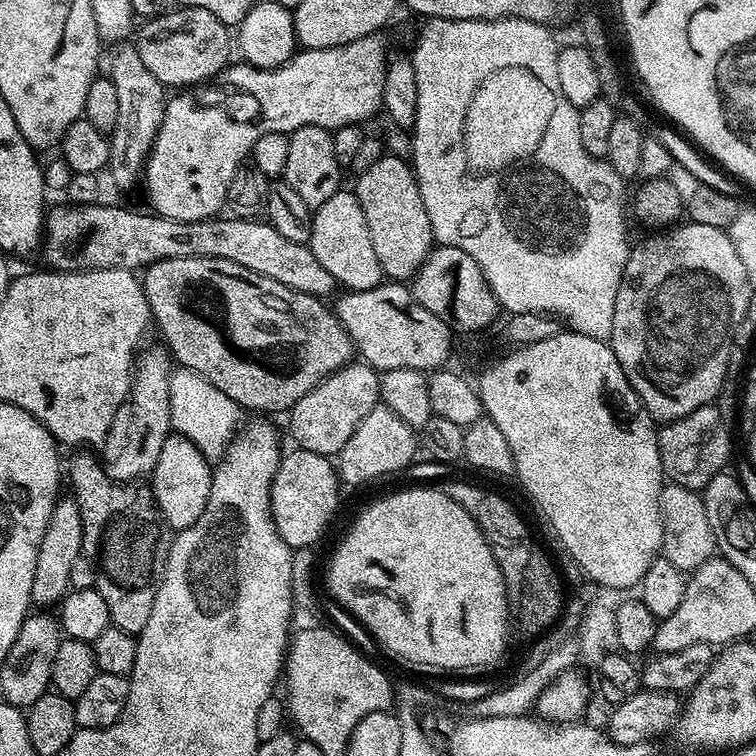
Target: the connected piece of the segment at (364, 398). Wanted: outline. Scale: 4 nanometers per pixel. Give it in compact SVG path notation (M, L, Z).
M349 362L326 379L320 380L290 410L292 436L295 447L305 448L314 454L335 457L350 442L350 434L358 430L358 422L381 403L380 372L363 362Z

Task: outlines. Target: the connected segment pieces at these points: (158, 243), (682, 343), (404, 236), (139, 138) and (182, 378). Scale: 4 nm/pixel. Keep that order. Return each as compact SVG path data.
M62 202L57 208L49 207L44 218L44 236L42 253L49 269L57 272L74 272L89 268L127 268L143 270L148 265L166 258L226 258L230 262L238 262L238 266L246 266L246 270L254 270L254 274L262 274L266 278L274 278L274 282L282 282L282 286L293 288L296 292L305 292L317 298L328 298L337 291L336 279L330 275L314 258L307 244L290 242L283 234L278 234L274 226L260 220L235 220L232 216L217 215L211 220L195 220L182 222L174 218L157 216L151 211L131 212L128 208L119 208L116 204L74 204Z
M684 222L679 226L669 227L659 234L650 236L652 237L649 240L642 241L637 248L635 245L628 253L626 270L622 274L622 282L618 286L618 298L614 302L614 326L610 343L630 386L640 395L640 400L644 403L648 413L657 421L667 422L677 420L702 406L712 404L721 395L719 392L723 390L724 379L728 376L728 355L732 352L736 329L744 321L744 315L753 307L752 292L754 292L754 288L748 283L746 266L742 266L742 258L738 258L738 250L734 250L734 242L728 237L725 229Z
M385 154L370 166L370 170L359 173L355 179L354 191L362 206L362 214L366 214L370 242L374 242L374 254L378 254L385 277L392 282L411 281L434 247L430 218L422 203L422 190L418 190L411 163Z
M121 42L117 43L111 50L112 61L108 64L107 79L114 82L114 90L118 94L118 122L114 122L110 133L108 145L110 146L110 158L108 159L107 175L112 175L112 180L120 188L132 188L141 183L144 174L144 162L152 153L154 138L162 126L164 117L164 106L166 103L166 86L150 74L146 62L142 62L142 54L138 54L135 43Z
M177 367L173 371L170 378L172 432L178 436L184 436L190 442L194 442L194 446L198 446L198 450L202 450L205 456L209 458L223 457L224 449L236 439L242 427L240 415L242 415L242 409L240 405L234 402L234 398L226 398L226 394L222 394L222 390L218 390L218 386L206 382L206 378L202 378L202 374L198 374L189 368L181 367Z

